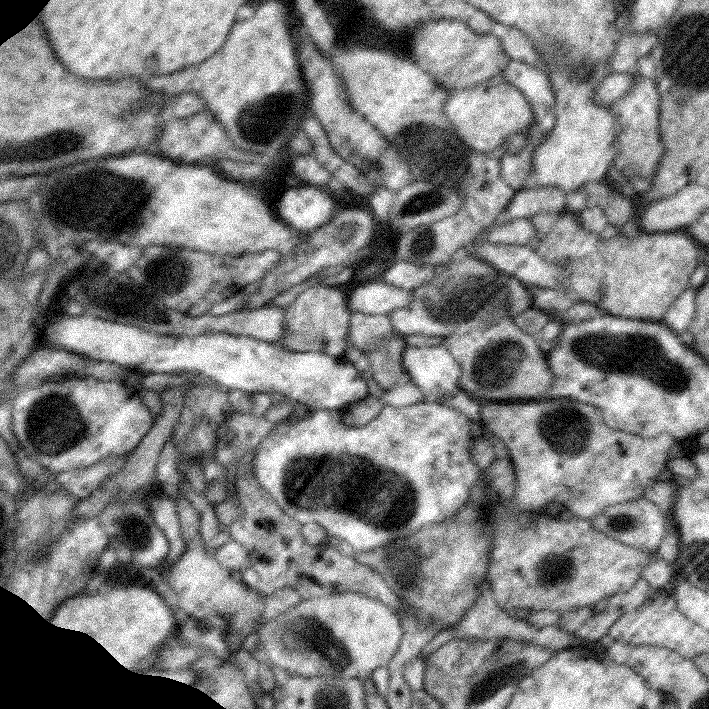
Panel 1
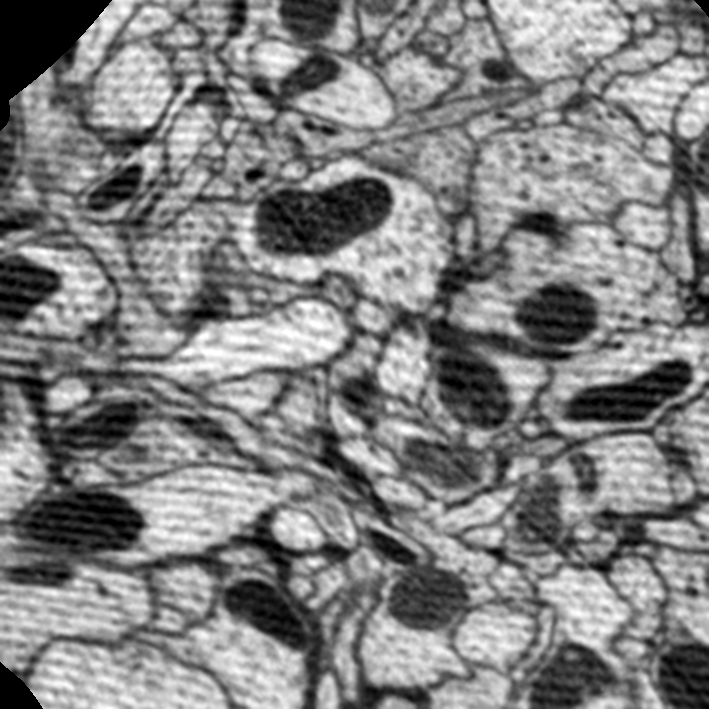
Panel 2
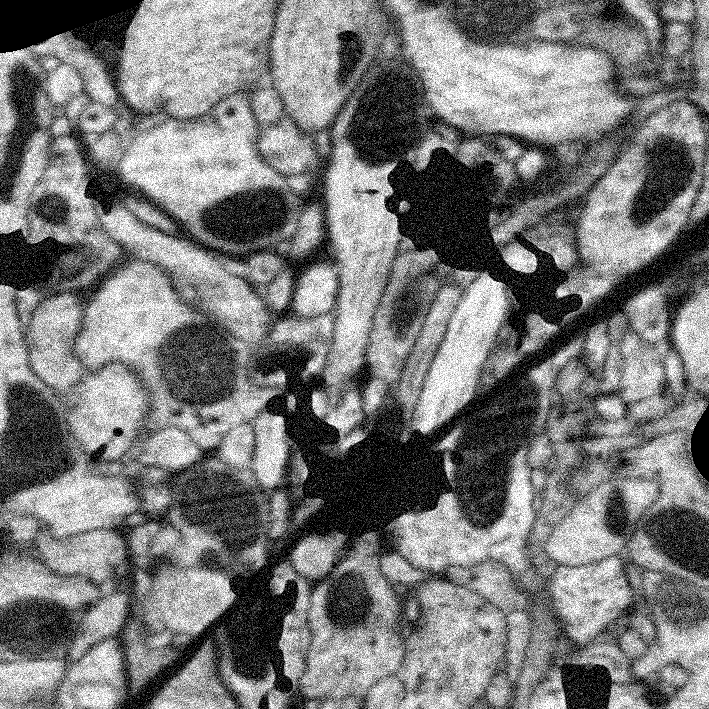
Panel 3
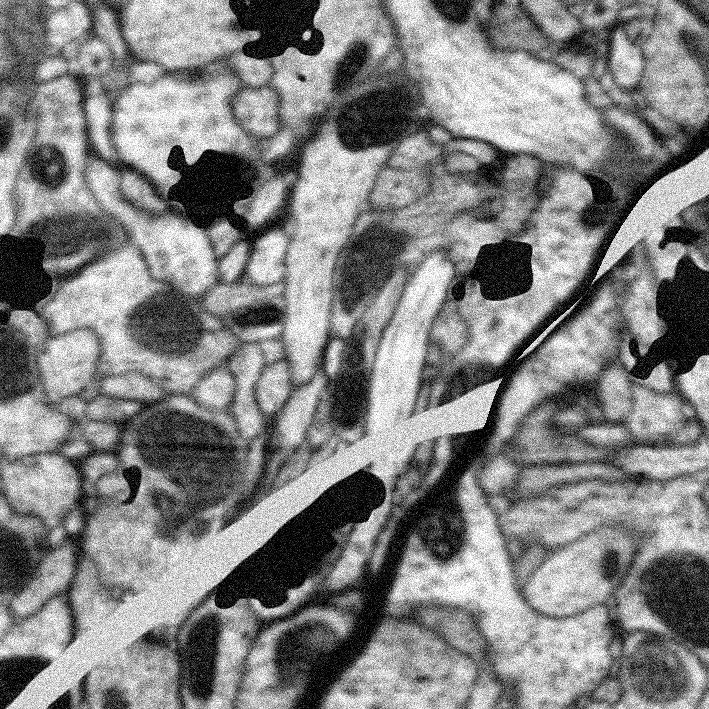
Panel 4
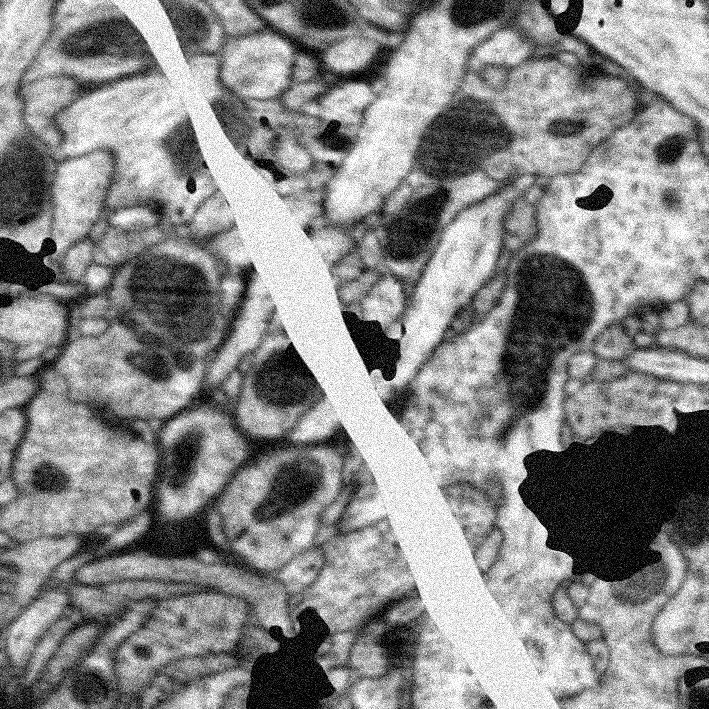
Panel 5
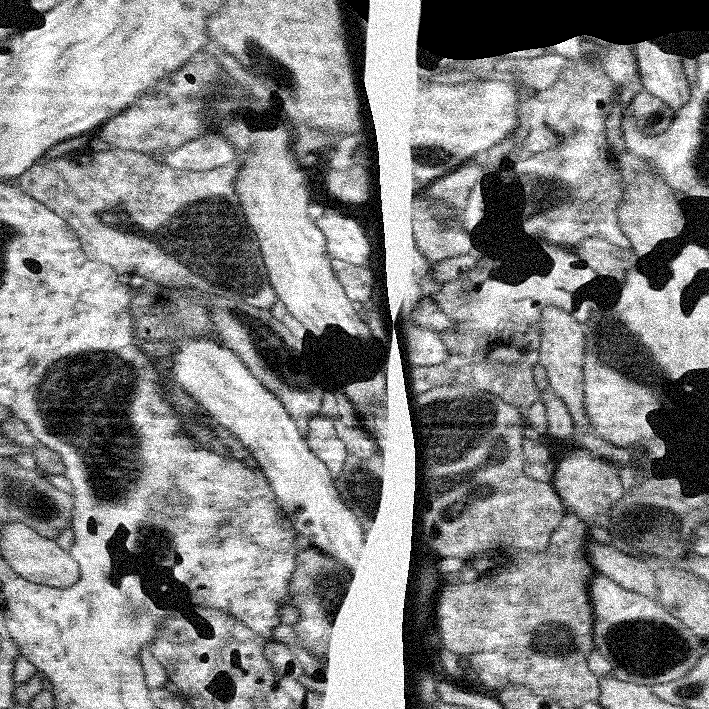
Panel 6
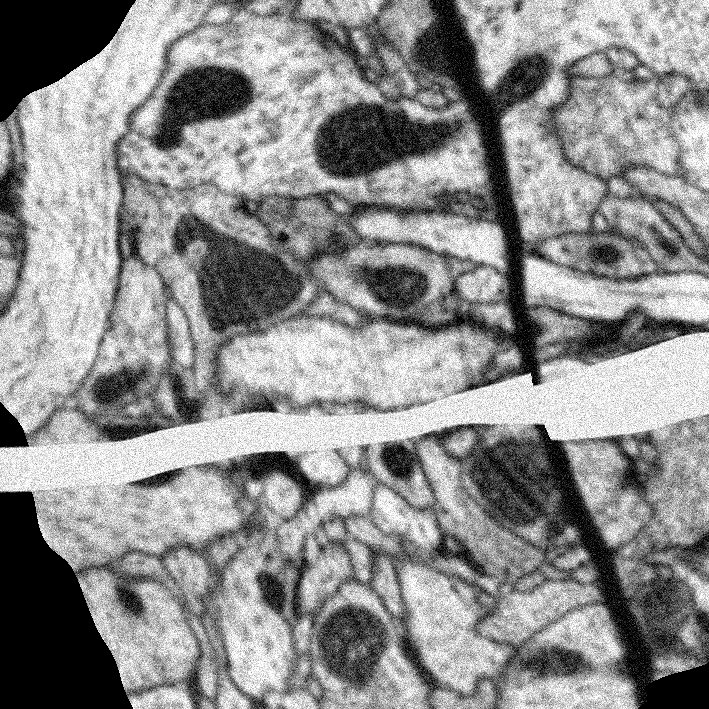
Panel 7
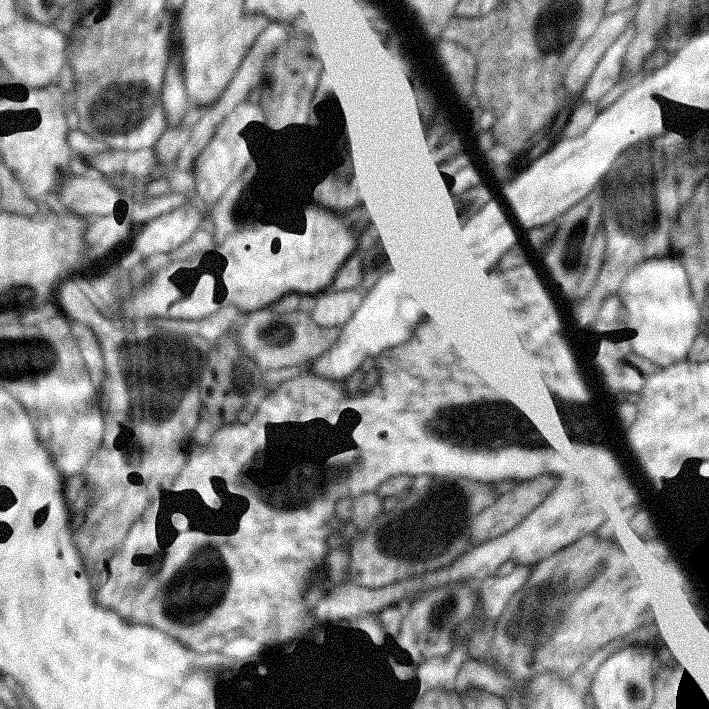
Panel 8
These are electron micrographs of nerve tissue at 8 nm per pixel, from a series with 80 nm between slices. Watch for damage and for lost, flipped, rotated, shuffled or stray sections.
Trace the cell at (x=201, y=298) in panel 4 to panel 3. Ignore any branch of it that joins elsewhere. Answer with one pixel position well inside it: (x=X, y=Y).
(x=320, y=328)

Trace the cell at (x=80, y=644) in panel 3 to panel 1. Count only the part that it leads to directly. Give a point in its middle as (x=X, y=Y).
(x=683, y=208)

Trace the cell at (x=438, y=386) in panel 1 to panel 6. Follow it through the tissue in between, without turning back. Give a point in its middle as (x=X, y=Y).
(x=322, y=438)

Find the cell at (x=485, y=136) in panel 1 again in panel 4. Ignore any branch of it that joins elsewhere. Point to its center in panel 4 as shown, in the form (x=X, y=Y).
(x=65, y=357)

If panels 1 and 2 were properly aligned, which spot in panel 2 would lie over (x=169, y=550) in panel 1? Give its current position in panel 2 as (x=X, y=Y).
(x=159, y=163)

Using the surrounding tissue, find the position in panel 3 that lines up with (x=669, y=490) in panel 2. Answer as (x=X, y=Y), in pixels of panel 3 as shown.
(x=157, y=625)

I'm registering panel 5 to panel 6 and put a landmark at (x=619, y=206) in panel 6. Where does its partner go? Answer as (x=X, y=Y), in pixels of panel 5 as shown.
(x=34, y=45)

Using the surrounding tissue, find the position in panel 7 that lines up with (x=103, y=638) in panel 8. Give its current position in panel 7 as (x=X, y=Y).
(x=111, y=124)

